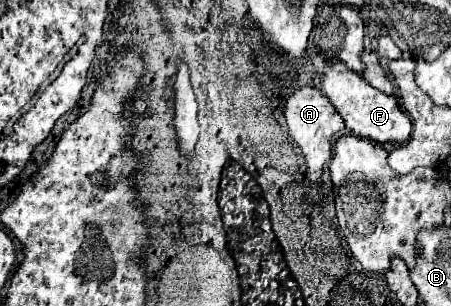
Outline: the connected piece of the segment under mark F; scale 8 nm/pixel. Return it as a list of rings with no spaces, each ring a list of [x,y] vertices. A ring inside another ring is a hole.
[[[342,61],[326,63],[324,79],[320,85],[322,85],[322,91],[326,93],[326,97],[336,107],[336,111],[342,115],[346,127],[354,135],[376,141],[376,143],[406,143],[410,139],[412,123],[406,117],[406,113],[400,109],[398,99],[392,95],[386,95],[382,91],[376,91],[358,73],[350,71]]]

